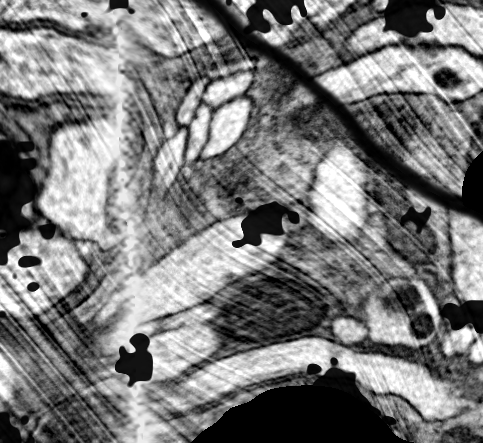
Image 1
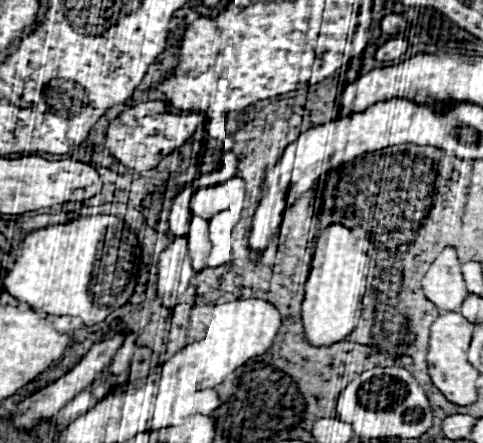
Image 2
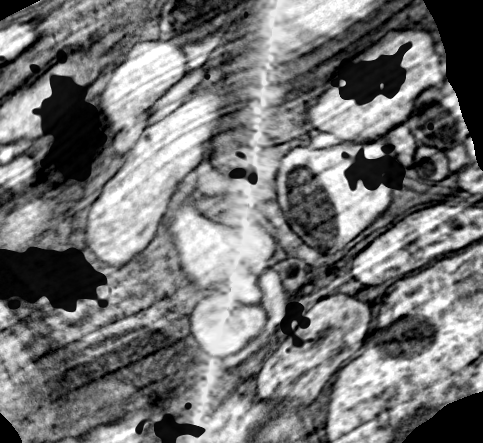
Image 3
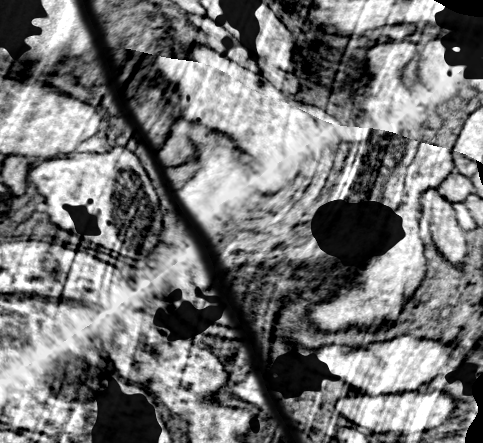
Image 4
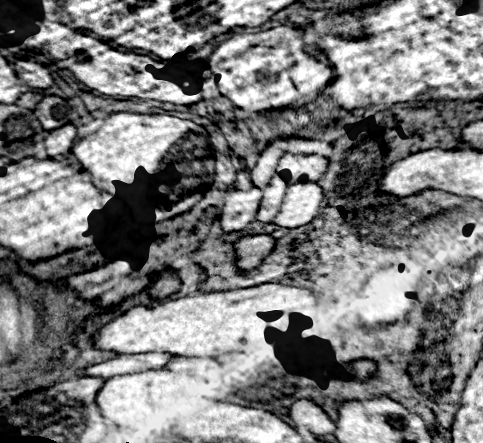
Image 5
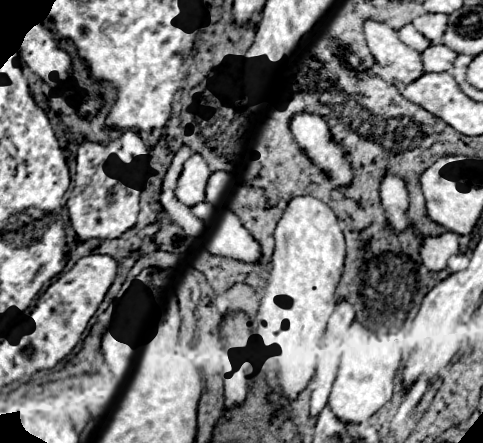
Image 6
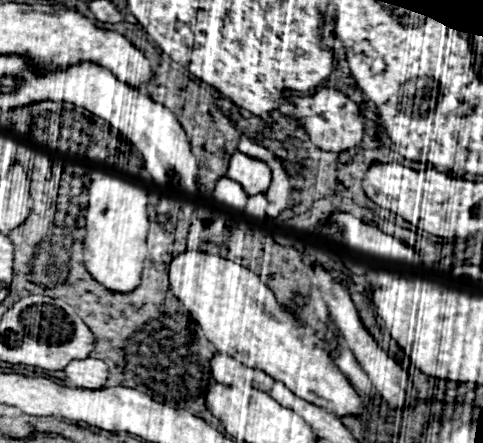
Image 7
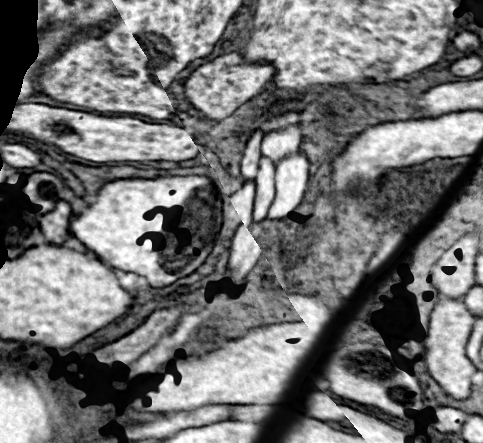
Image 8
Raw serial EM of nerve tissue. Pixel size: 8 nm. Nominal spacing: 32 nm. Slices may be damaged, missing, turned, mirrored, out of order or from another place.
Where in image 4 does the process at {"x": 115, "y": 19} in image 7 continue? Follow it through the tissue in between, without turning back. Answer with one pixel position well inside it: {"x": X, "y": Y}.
{"x": 356, "y": 442}

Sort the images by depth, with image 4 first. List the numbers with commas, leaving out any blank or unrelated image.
4, 3, 6, 5, 1, 8, 2, 7

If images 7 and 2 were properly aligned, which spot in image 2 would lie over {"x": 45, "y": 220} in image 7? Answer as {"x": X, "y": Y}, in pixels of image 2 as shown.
{"x": 406, "y": 295}

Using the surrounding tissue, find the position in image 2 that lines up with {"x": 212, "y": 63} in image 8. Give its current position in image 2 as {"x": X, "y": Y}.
{"x": 134, "y": 109}

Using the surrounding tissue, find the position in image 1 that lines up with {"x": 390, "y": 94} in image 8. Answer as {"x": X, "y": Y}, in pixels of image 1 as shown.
{"x": 314, "y": 49}

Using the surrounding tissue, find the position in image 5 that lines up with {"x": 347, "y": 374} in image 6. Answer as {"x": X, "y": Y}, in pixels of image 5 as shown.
{"x": 145, "y": 382}

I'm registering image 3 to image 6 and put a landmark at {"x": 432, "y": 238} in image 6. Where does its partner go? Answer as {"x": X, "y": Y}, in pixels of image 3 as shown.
{"x": 12, "y": 185}

